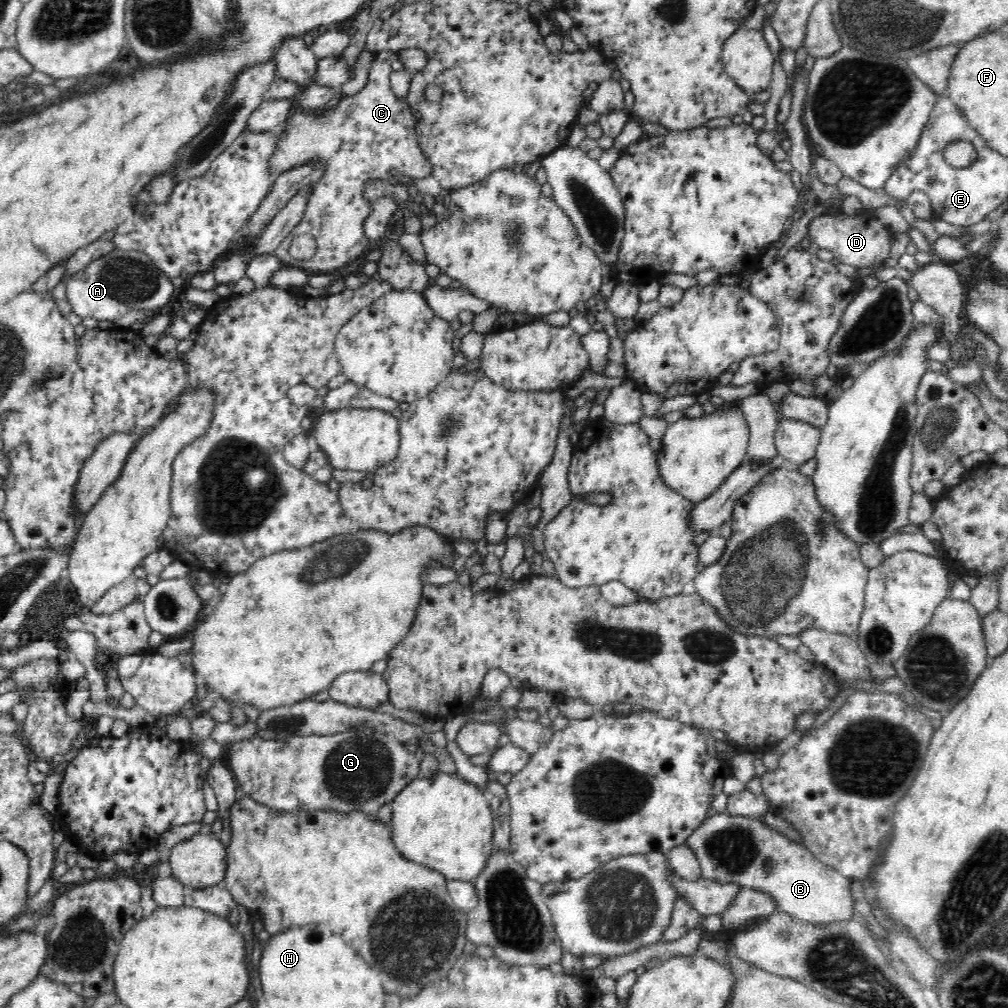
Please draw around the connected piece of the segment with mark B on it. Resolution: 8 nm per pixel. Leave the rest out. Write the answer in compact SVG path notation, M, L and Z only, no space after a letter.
M728 811L708 817L686 839L685 844L697 856L699 874L704 879L734 881L742 889L769 894L779 912L812 924L849 922L855 917L850 881L831 866L820 862L806 847L789 841L770 829L758 817L730 815Z

